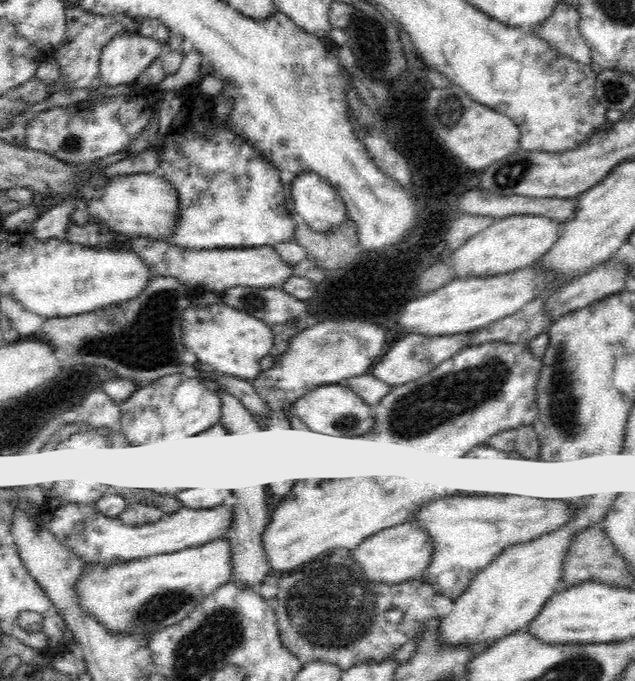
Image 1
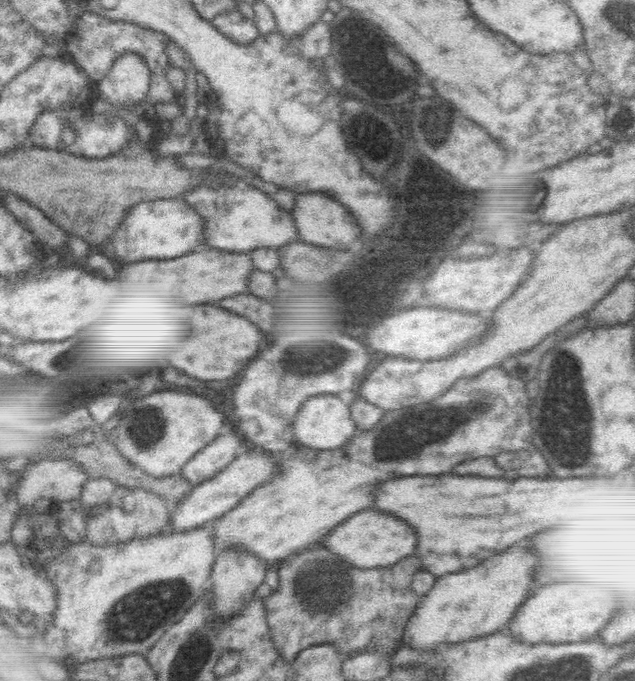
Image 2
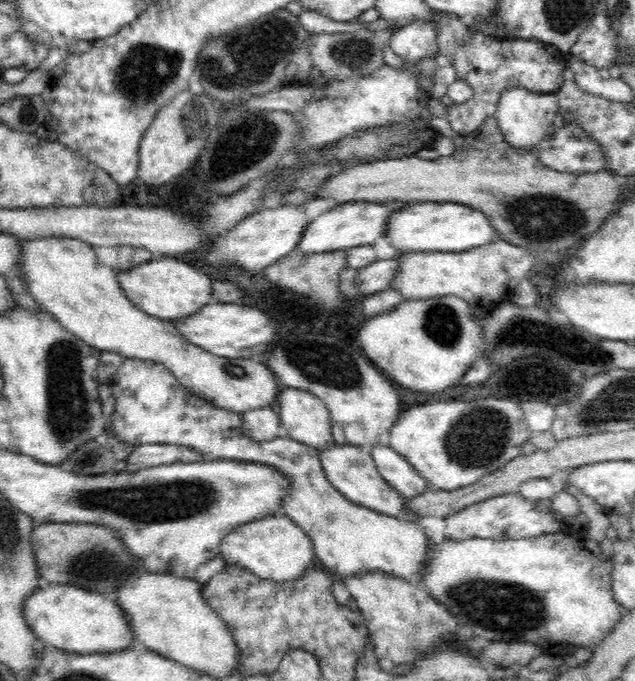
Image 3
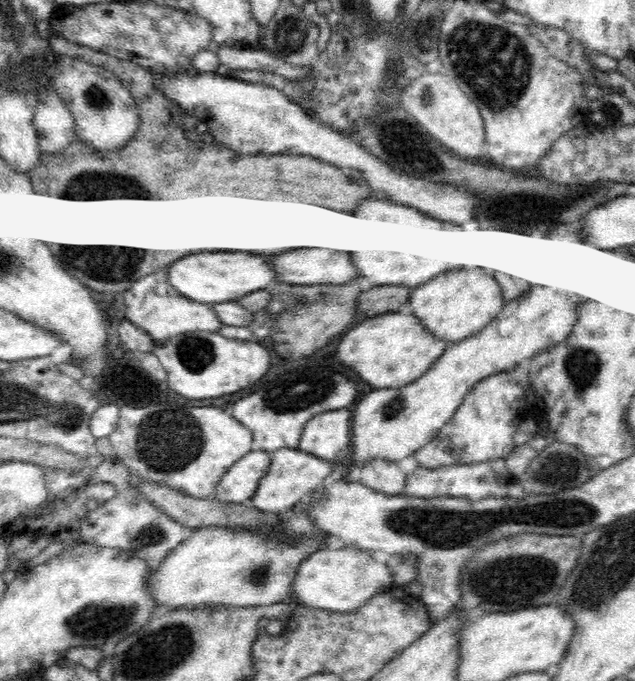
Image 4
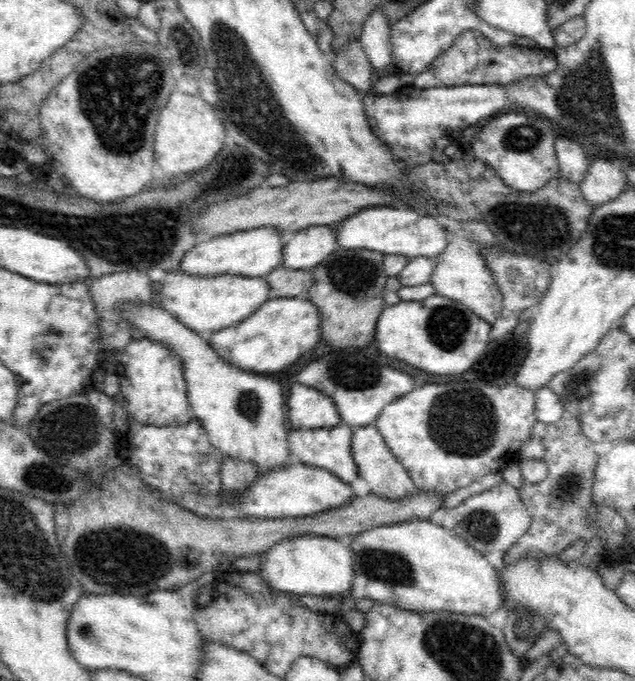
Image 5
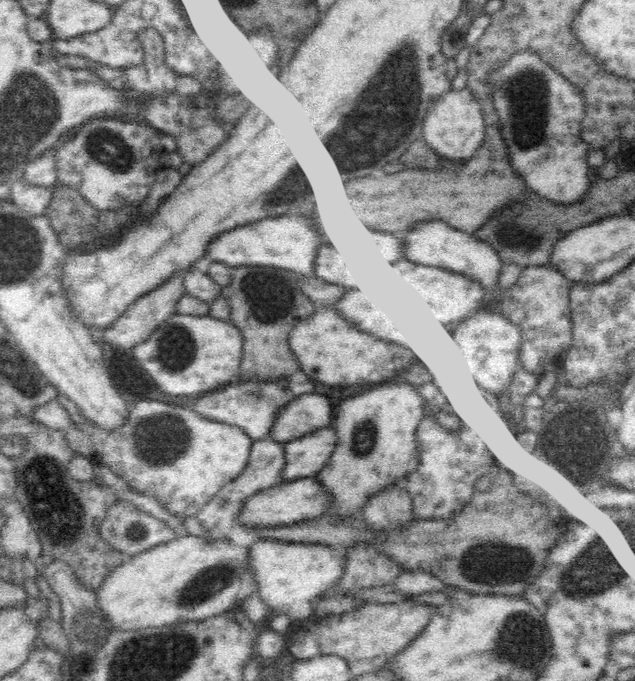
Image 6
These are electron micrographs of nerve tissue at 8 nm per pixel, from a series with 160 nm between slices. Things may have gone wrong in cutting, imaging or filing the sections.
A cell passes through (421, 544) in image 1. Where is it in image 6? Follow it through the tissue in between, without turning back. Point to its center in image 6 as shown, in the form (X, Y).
(290, 577)

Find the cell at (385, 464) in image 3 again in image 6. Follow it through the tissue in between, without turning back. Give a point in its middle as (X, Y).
(266, 468)

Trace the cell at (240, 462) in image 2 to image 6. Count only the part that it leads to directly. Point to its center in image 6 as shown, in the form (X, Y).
(305, 456)

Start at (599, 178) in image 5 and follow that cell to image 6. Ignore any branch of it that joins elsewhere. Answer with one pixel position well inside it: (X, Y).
(35, 201)

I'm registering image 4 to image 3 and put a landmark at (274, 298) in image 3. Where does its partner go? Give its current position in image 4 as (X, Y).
(360, 315)

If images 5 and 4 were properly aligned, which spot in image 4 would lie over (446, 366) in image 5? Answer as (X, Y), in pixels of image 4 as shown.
(193, 391)

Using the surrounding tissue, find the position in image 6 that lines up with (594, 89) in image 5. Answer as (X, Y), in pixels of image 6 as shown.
(22, 89)

